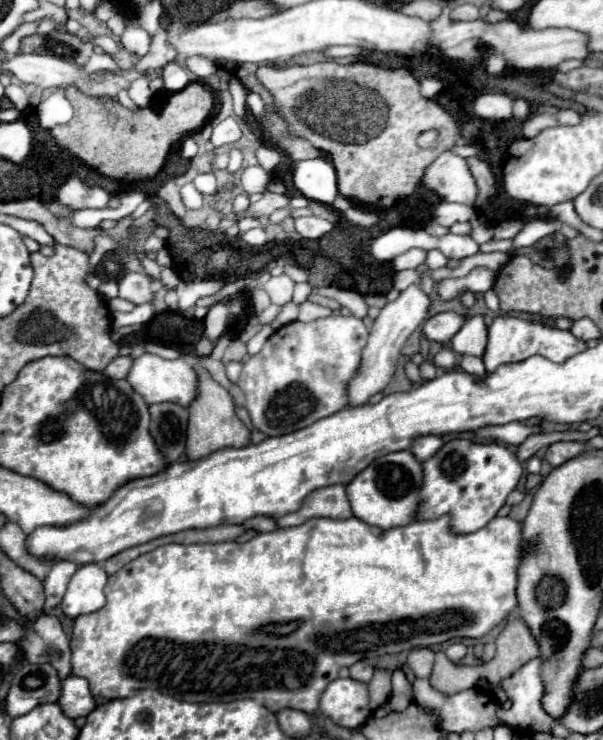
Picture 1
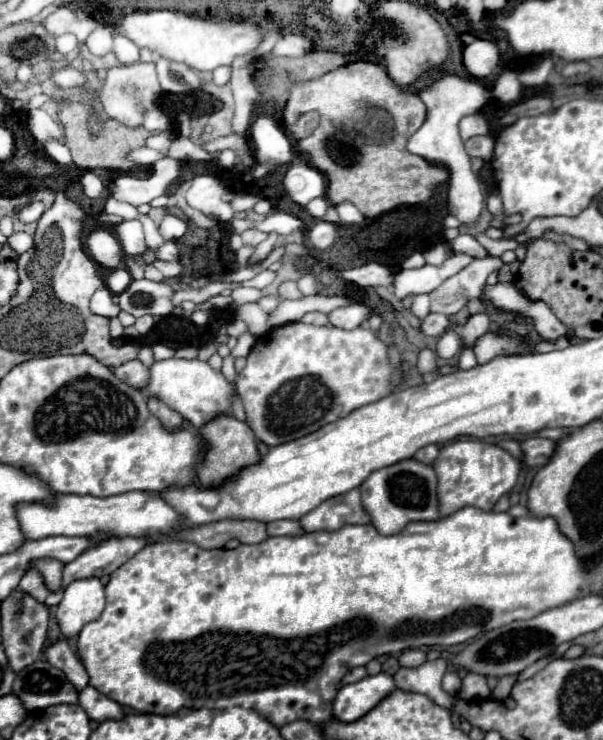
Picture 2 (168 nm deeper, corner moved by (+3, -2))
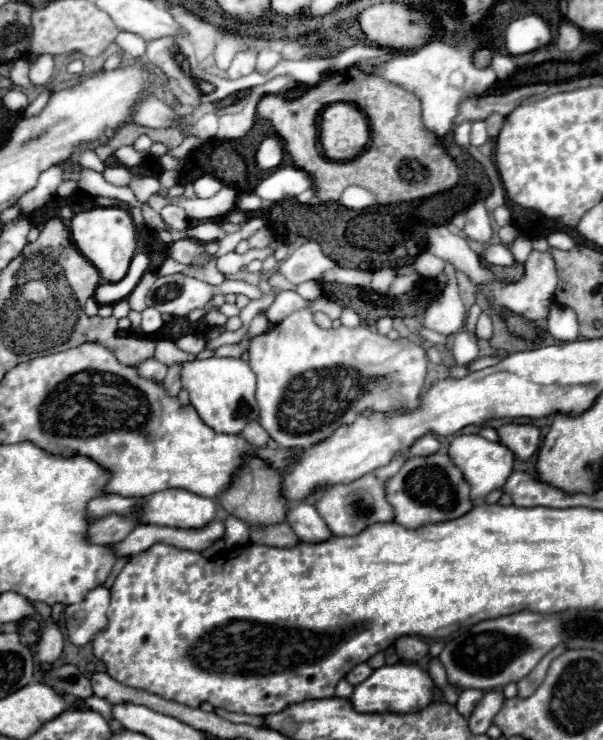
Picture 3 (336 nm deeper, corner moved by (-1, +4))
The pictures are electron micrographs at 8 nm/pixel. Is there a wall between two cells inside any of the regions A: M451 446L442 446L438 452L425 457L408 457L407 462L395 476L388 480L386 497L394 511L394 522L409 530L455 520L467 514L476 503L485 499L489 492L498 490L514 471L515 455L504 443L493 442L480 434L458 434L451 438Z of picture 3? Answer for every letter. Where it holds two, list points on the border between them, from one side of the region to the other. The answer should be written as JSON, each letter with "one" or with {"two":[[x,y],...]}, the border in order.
{"A":{"two":[[447,446],[447,455],[463,474],[463,477],[470,486],[469,496],[475,503]]}}

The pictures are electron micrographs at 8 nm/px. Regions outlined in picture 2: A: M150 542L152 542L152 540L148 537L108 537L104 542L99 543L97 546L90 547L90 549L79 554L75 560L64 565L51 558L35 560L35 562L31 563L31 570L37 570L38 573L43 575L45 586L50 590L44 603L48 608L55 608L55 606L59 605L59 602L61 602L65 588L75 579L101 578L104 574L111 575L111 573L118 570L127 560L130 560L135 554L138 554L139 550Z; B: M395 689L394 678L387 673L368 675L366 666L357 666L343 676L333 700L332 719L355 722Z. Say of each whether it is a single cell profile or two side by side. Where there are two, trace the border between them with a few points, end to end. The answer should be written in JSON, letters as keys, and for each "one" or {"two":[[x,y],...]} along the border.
{"A":{"two":[[64,565],[61,570],[58,588],[50,591]]},"B":{"two":[[367,674],[357,681],[341,685]]}}

